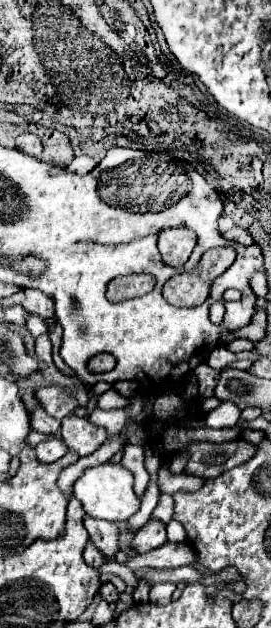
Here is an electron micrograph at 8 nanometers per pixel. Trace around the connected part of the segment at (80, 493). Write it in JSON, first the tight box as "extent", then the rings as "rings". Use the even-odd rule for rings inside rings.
{"extent":[75,462,141,522],"rings":[[[111,462],[87,468],[83,476],[75,482],[75,498],[81,500],[85,514],[109,522],[125,522],[141,506],[139,496],[133,492],[133,474],[121,464],[111,464]]]}

